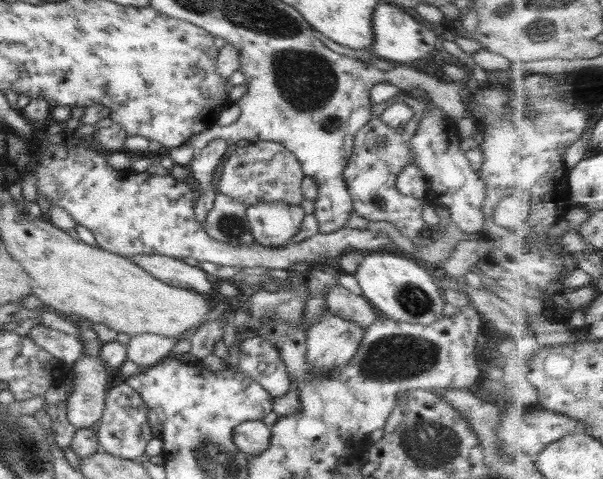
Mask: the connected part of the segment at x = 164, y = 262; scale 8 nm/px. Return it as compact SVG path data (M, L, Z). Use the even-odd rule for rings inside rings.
M138 254L128 260L134 261L136 265L158 280L176 286L176 288L184 288L184 290L204 295L211 294L215 289L203 269L199 266L191 266L178 258L158 255L146 256L146 254L140 256Z

